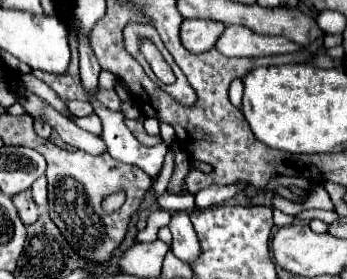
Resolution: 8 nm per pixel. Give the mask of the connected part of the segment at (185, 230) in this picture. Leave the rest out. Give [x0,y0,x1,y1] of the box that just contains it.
[169,212,199,262]

